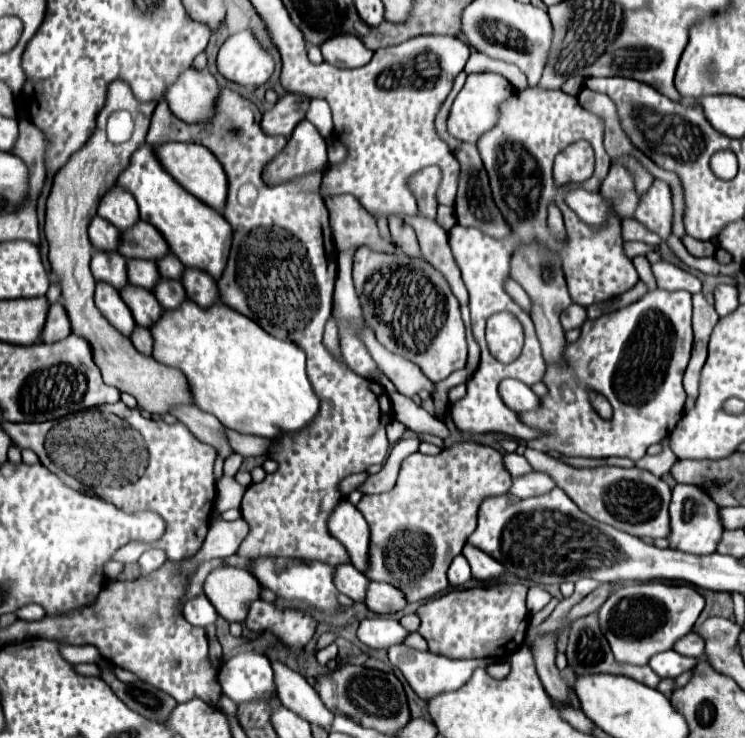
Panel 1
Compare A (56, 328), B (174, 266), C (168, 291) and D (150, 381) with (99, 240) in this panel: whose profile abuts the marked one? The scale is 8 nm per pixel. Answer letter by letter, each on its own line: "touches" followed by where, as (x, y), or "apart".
A: apart
B: apart
C: apart
D: touches (88, 233)

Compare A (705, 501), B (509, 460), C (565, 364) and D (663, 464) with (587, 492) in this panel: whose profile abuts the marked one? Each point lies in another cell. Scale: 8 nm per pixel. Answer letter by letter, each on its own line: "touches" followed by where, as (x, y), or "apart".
A: touches (669, 514)
B: touches (528, 462)
C: touches (536, 449)
D: touches (649, 471)

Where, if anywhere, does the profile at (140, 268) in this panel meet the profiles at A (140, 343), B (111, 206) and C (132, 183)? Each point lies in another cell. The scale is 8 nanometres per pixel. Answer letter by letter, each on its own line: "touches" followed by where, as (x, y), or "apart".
A: apart
B: apart
C: apart

